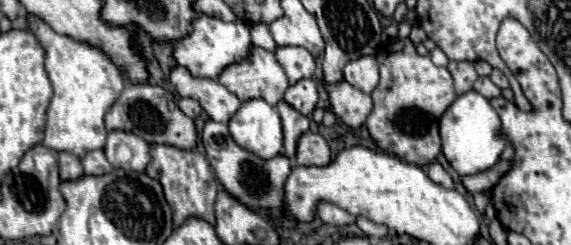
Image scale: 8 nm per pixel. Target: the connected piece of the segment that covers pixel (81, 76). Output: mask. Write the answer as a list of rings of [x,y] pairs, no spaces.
[[[26,17],[26,29],[30,29],[44,47],[44,67],[54,87],[52,101],[46,109],[46,131],[42,145],[56,151],[68,151],[82,157],[86,151],[102,149],[106,141],[104,115],[122,93],[126,79],[110,55],[90,43],[76,41],[68,35],[52,31],[48,23],[38,17]]]

